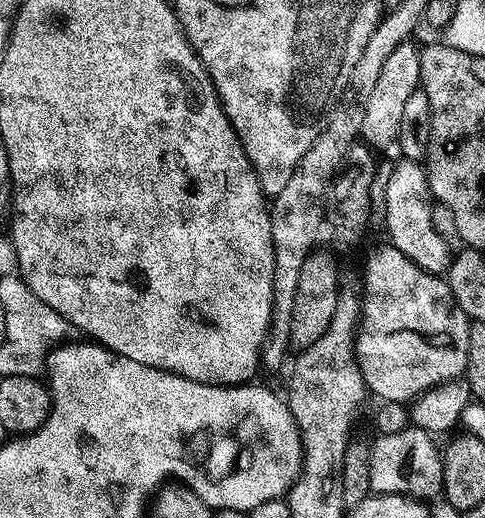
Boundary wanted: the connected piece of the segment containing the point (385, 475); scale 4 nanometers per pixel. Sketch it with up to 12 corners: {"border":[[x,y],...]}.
{"border":[[409,425],[377,434],[377,495],[432,501],[444,490],[437,440]]}

